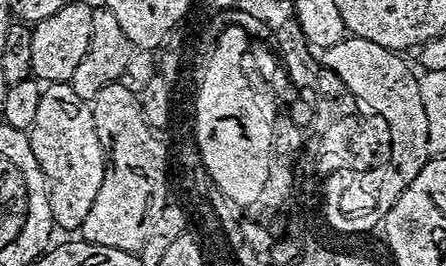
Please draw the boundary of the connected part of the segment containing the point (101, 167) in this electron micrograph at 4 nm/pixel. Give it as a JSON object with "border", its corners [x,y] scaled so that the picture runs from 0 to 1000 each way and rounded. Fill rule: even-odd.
{"border":[[[112,308],[94,335],[87,410],[78,417],[78,451],[61,500],[70,571],[78,571],[78,602],[101,650],[121,838],[135,861],[139,850],[146,865],[179,868],[186,827],[195,827],[195,797],[204,797],[204,767],[213,767],[222,692],[231,688],[238,617],[238,560],[226,549],[215,496],[206,395],[193,372],[179,368],[155,308]]]}

